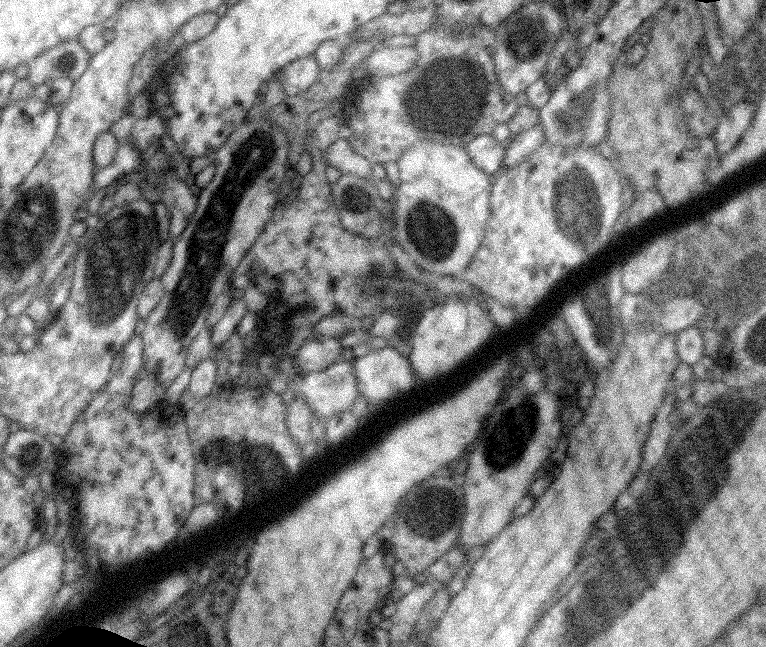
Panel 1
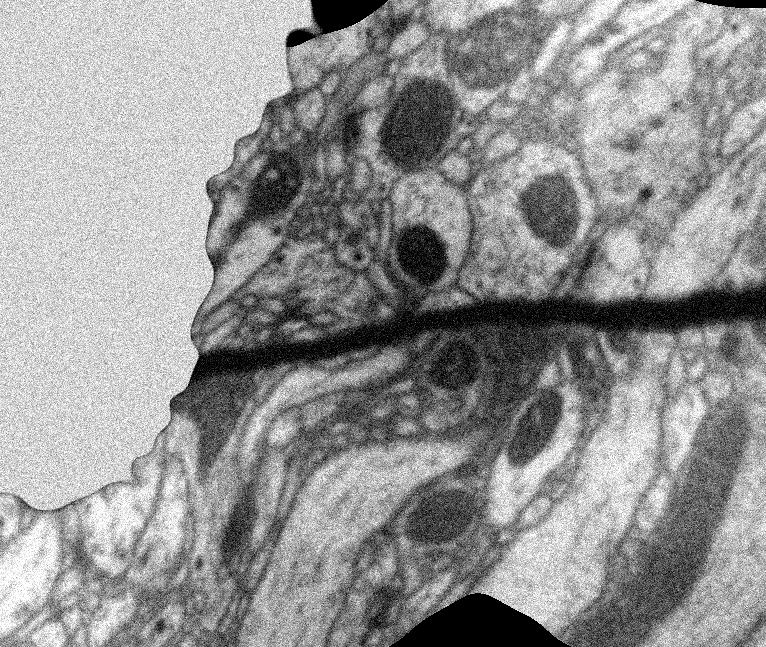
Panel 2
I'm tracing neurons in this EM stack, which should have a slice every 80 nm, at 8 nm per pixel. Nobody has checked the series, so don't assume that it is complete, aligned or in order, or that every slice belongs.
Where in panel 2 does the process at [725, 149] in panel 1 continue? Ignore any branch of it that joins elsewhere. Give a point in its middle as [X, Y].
[745, 124]

